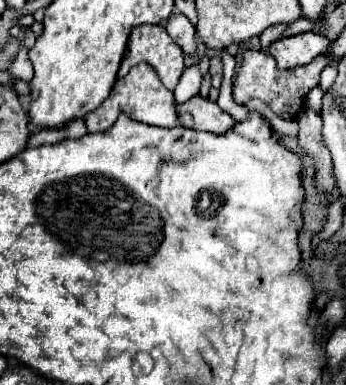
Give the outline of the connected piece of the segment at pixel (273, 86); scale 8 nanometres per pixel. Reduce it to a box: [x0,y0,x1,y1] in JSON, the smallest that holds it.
[233,51,329,121]

